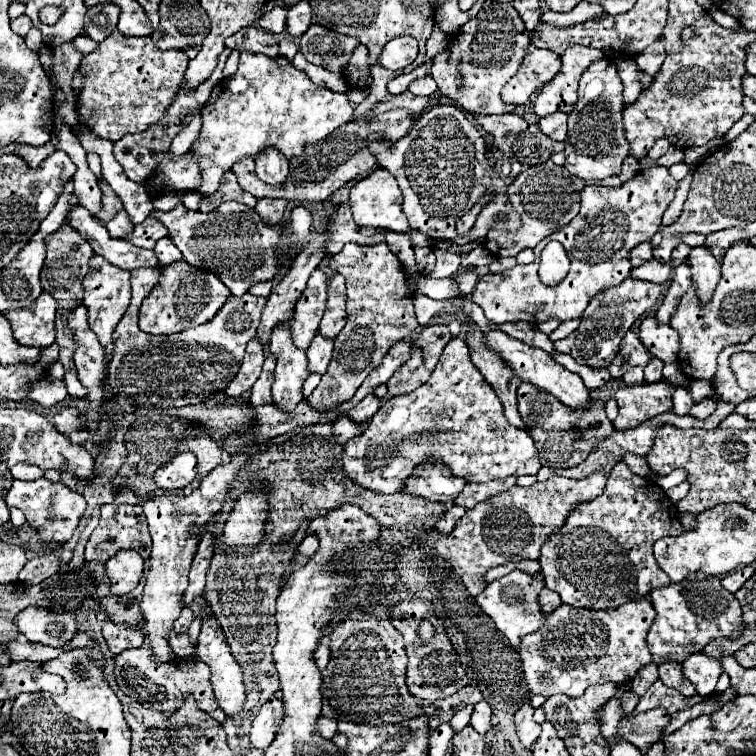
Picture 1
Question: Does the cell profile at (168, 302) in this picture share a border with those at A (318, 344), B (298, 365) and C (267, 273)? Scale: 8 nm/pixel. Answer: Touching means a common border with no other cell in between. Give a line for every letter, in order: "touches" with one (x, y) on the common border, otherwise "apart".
A: apart
B: apart
C: touches (208, 271)

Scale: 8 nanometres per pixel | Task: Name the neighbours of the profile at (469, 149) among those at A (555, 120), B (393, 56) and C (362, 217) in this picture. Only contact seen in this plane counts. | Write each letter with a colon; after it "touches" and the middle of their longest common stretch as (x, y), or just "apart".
A: apart
B: apart
C: touches (402, 203)

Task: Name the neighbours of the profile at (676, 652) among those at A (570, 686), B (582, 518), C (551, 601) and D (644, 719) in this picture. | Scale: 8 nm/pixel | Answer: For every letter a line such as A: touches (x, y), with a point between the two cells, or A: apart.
A: touches (650, 628)
B: touches (657, 587)
C: apart
D: apart

